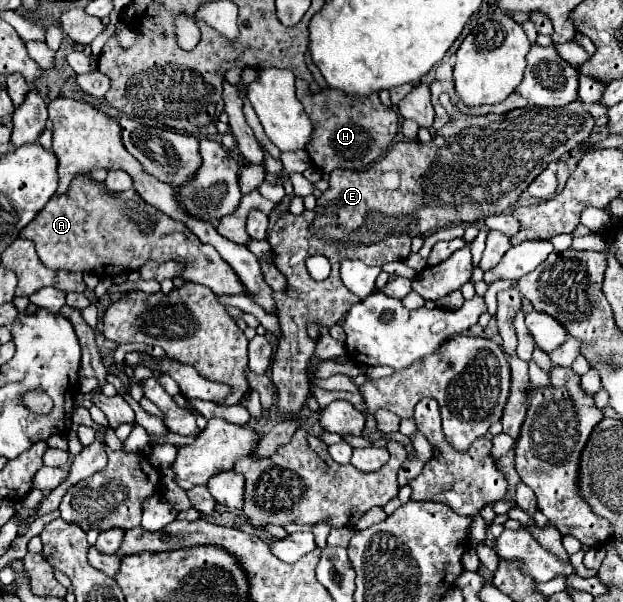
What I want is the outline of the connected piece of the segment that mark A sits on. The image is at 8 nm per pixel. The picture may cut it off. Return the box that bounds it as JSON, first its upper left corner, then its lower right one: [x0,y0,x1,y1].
[21,174,243,294]

